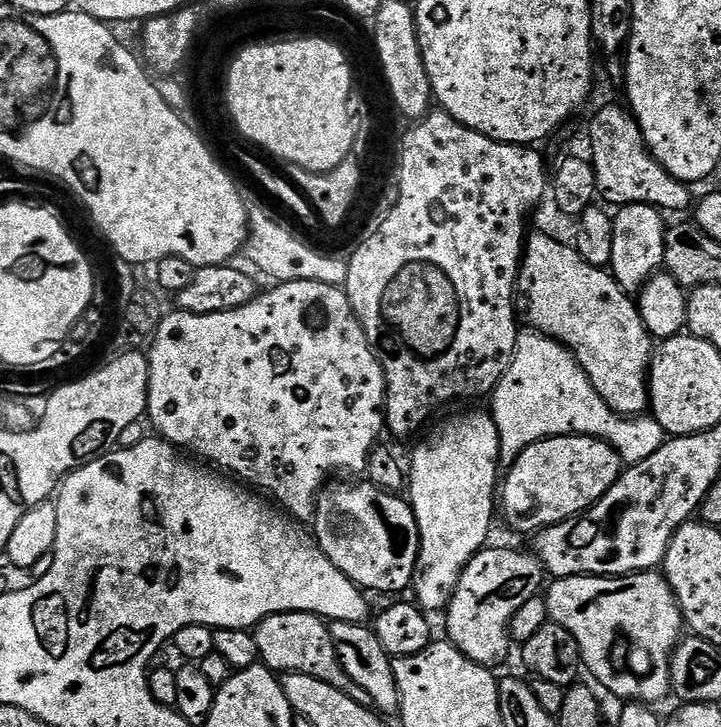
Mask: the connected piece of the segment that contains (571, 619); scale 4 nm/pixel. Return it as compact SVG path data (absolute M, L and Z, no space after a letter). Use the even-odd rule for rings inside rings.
M659 571L631 576L562 576L551 583L548 592L546 588L551 623L574 634L587 675L589 672L606 691L628 696L624 698L632 702L647 701L652 698L648 696L669 687L670 657L685 622L676 595ZM624 656L636 672L628 672Z

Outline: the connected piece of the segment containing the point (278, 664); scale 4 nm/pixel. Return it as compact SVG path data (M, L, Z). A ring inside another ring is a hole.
M279 612L267 616L256 625L254 635L264 667L271 668L277 674L286 672L310 674L310 678L318 678L342 690L350 698L354 698L354 702L365 706L371 705L370 694L363 692L341 666L329 625L313 612Z

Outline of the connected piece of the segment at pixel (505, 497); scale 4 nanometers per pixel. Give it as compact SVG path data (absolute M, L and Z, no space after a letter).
M555 436L543 440L521 452L515 464L507 469L502 484L502 512L508 515L509 522L518 531L539 533L553 524L561 524L564 520L572 520L587 512L607 494L610 486L614 486L621 471L619 454L604 440L595 440L593 436Z

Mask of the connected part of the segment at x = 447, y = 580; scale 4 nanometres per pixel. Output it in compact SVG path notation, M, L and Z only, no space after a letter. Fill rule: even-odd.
M491 411L484 412L464 412L461 416L452 416L445 424L440 424L416 449L412 452L412 478L410 474L410 488L412 484L412 496L410 495L410 503L412 512L416 515L418 522L418 530L420 531L420 553L416 559L416 573L412 575L412 588L416 597L415 603L419 605L425 613L432 614L432 582L444 584L440 588L444 588L444 594L453 595L456 592L456 587L460 582L460 576L464 573L464 568L469 562L478 555L480 551L489 543L488 535L492 532L492 515L498 512L498 481L502 476L502 465L500 462L500 434L496 420L493 418Z

